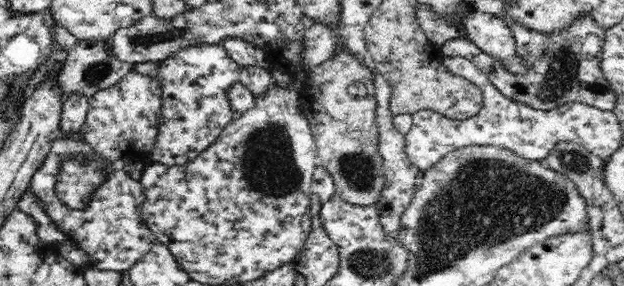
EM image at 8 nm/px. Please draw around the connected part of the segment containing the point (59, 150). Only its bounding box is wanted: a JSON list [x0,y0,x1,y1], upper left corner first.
[28,139,158,270]

